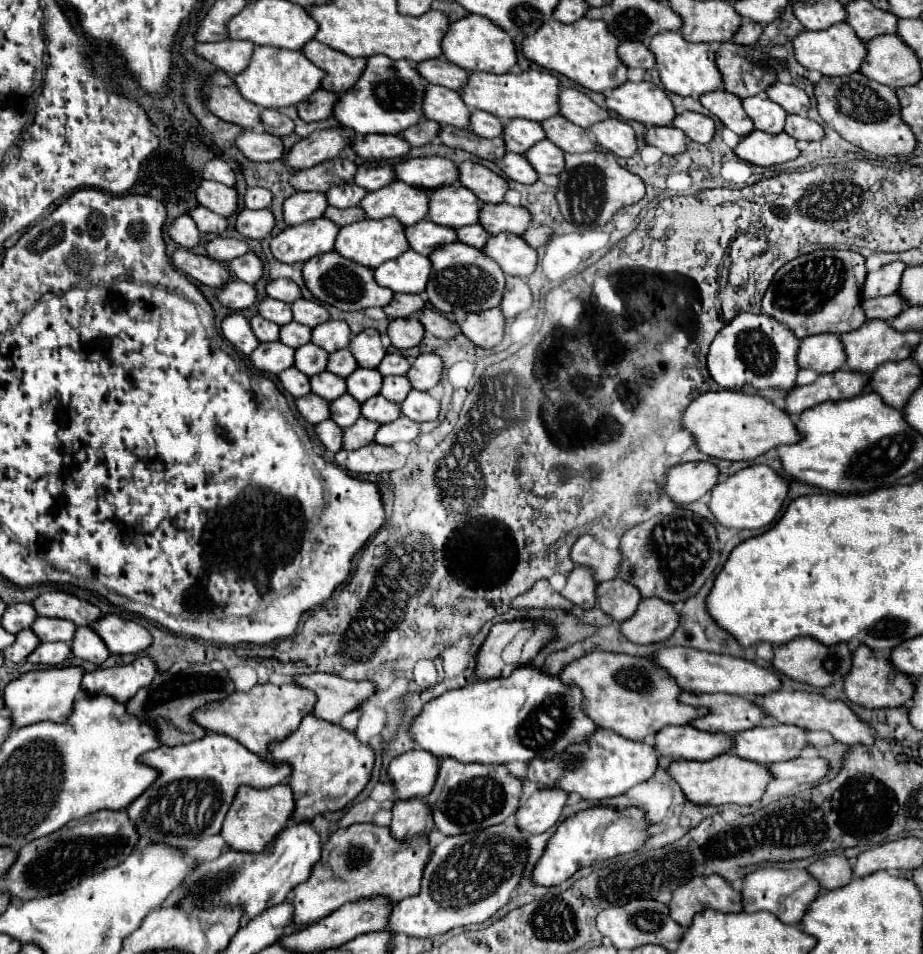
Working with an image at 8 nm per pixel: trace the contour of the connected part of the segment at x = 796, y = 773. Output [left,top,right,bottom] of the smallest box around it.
[769,746,829,783]

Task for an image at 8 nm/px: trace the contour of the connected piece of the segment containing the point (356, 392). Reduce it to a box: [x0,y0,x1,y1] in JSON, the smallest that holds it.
[347,369,383,403]

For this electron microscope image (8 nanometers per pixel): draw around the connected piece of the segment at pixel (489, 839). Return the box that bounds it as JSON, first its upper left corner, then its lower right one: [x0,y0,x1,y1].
[389,817,527,937]

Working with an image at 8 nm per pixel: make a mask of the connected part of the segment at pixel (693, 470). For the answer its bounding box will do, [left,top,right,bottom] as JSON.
[665,461,719,505]

